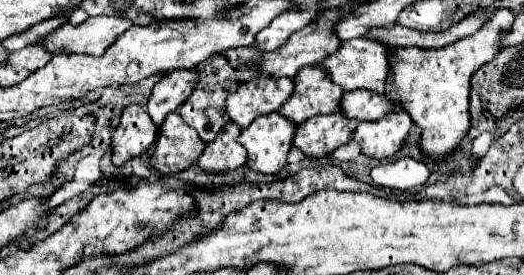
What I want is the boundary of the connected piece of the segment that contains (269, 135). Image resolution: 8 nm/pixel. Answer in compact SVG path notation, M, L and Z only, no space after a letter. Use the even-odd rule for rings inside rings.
M274 111L274 113L268 113L268 115L262 115L262 117L256 117L250 127L246 127L238 141L246 147L248 151L248 161L246 165L258 173L278 173L284 165L286 165L286 157L288 157L288 151L292 147L292 139L294 139L294 133L296 133L296 125L290 121L290 119L284 119L280 115L280 111Z

